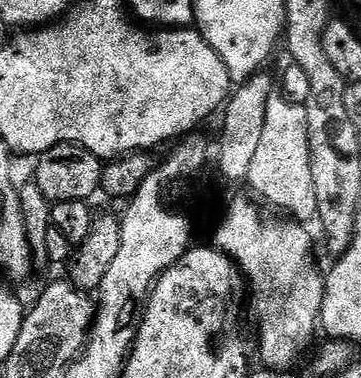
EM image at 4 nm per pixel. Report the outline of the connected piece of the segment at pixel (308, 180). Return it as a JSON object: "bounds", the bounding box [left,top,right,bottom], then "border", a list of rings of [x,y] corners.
{"bounds":[246,91,317,223],"border":[[[275,91],[268,99],[263,136],[246,181],[260,198],[274,207],[289,211],[287,214],[300,223],[308,223],[317,216],[311,149],[308,147],[307,111],[305,106],[292,103],[281,92]]]}

